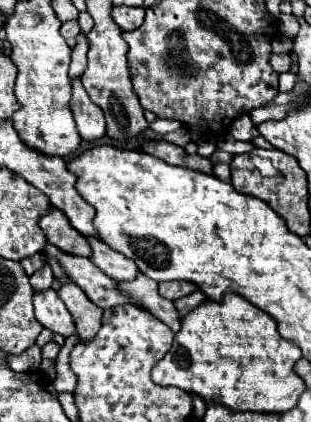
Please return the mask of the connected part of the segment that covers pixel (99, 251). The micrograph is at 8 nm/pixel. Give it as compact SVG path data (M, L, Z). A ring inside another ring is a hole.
M87 238L89 244L93 246L93 264L99 266L109 278L117 282L129 282L135 280L139 274L139 268L131 258L125 258L121 252L109 248L105 242L99 238Z

